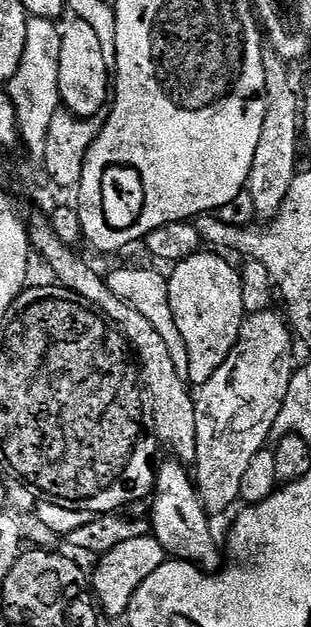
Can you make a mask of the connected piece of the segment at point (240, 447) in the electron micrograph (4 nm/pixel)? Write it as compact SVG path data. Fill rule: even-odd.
M249 323L241 324L239 334L236 342L232 345L232 350L226 355L224 362L220 364L214 371L214 375L210 375L210 379L205 385L199 386L195 390L194 398L196 405L197 415L197 453L196 460L194 462L194 483L197 488L197 492L200 494L200 499L204 509L211 516L218 515L224 512L230 505L234 504L236 499L241 498L241 483L244 475L247 471L247 465L251 461L251 457L255 455L260 449L265 448L266 442L264 441L268 437L268 432L274 429L276 425L276 416L280 414L280 404L284 402L284 396L288 390L288 382L290 380L289 370L284 370L288 365L288 356L292 353L292 341L293 338L287 337L284 334L284 329L280 325L248 325Z

